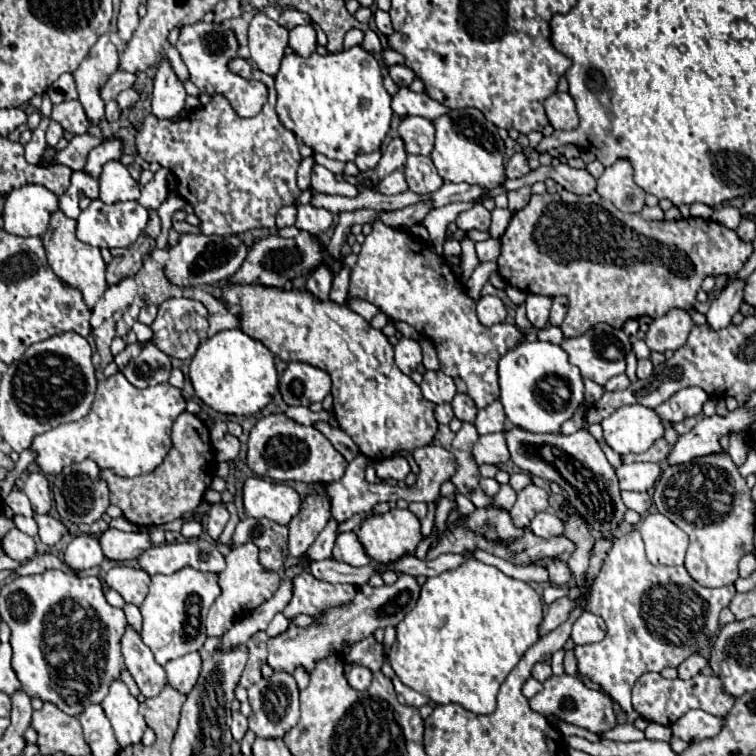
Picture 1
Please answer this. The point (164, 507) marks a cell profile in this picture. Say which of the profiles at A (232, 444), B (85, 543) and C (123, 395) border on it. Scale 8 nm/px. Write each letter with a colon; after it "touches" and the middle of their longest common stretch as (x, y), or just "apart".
A: touches (213, 452)
B: apart
C: touches (159, 465)

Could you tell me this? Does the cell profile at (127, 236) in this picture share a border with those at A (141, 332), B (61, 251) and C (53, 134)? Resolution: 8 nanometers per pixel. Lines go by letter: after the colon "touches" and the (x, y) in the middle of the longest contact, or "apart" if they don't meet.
A: apart
B: touches (84, 242)
C: apart

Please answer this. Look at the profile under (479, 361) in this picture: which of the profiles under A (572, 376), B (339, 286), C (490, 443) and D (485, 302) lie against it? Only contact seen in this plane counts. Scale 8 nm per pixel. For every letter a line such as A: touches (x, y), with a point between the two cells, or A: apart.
A: touches (497, 371)
B: touches (349, 283)
C: apart
D: touches (481, 322)

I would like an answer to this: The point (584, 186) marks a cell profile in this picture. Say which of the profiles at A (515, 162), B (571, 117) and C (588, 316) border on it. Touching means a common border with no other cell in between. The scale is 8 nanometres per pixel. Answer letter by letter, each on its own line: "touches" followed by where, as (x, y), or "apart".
A: touches (517, 178)
B: apart
C: touches (578, 194)

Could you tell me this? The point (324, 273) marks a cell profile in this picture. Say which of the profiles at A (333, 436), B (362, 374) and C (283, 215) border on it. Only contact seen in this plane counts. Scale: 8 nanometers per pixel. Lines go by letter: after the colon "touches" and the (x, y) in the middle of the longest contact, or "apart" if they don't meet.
A: apart
B: touches (315, 295)
C: apart

